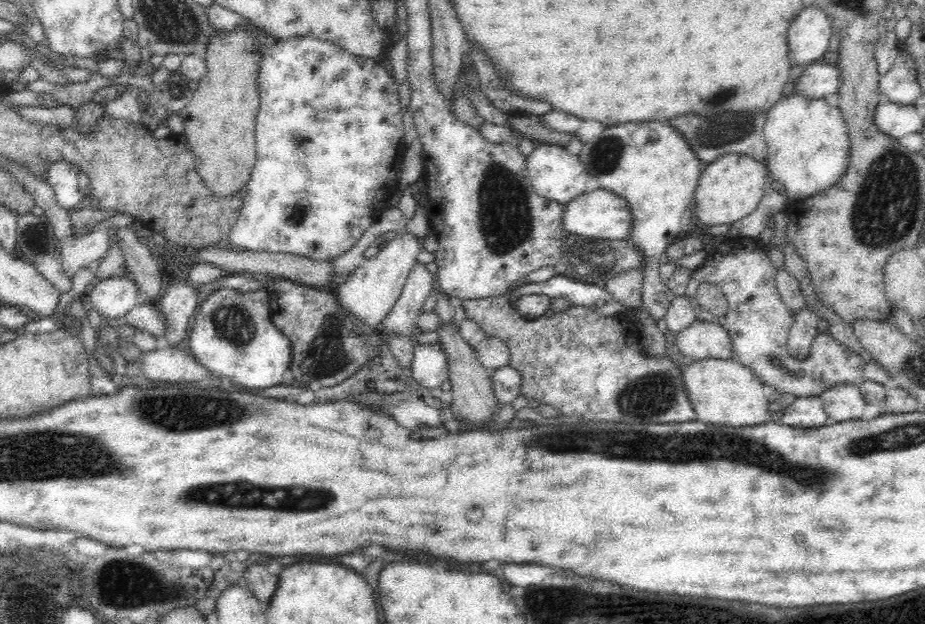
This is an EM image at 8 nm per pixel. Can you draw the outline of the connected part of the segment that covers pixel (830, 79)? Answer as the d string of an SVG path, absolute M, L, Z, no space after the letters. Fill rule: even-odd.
M812 63L808 65L804 72L799 76L795 92L808 98L826 98L829 94L837 94L841 85L841 72L836 64L830 63Z

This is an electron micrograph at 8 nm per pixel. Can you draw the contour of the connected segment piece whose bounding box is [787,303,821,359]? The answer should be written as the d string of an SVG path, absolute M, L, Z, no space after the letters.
M805 303L805 306L796 312L794 326L789 332L787 347L789 353L798 359L808 356L808 348L818 333L820 316Z

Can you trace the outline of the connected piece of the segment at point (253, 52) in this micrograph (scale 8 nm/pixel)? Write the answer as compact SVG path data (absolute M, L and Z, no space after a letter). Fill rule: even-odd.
M252 24L238 26L232 30L216 29L216 32L206 40L206 74L199 80L193 97L184 108L176 113L183 119L182 134L187 141L189 152L195 156L195 165L204 184L216 195L229 197L240 190L250 178L252 167L257 157L255 143L255 122L259 109L259 75L264 51L275 42L272 35Z

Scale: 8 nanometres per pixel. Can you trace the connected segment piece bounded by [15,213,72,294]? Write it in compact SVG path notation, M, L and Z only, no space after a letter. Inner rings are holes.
M31 213L17 215L16 258L36 267L60 294L71 289L72 282L62 268L57 238L48 217Z

